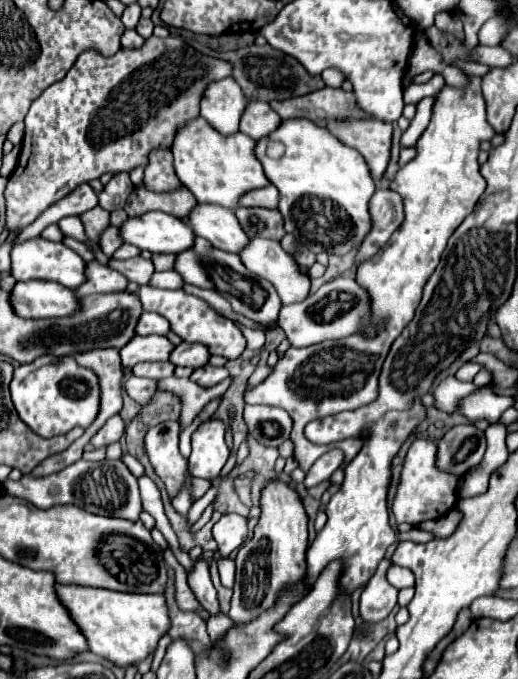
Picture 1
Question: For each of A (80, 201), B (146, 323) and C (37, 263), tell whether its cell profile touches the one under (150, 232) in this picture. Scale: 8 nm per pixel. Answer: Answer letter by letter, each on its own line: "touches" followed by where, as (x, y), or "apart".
A: apart
B: apart
C: apart

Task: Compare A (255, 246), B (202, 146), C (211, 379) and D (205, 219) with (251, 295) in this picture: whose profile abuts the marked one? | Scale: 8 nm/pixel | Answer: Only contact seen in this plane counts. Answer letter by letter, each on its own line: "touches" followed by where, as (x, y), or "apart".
A: touches (261, 277)
B: apart
C: apart
D: touches (215, 246)

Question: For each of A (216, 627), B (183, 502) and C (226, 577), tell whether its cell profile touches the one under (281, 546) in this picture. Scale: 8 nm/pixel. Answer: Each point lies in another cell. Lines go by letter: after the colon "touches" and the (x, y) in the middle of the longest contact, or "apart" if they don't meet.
A: touches (231, 618)
B: apart
C: touches (234, 571)

